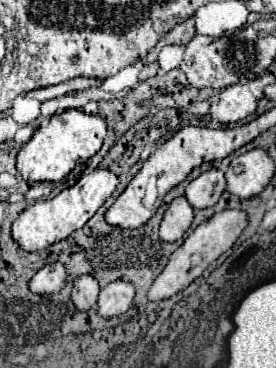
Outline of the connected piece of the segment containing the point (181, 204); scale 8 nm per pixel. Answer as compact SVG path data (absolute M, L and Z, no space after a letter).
M177 197L171 201L169 209L163 215L161 227L159 227L159 237L163 241L179 241L185 237L187 229L191 227L193 221L193 207L185 197Z

